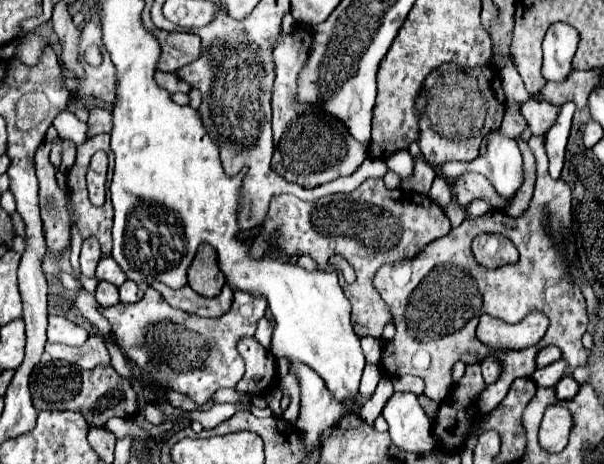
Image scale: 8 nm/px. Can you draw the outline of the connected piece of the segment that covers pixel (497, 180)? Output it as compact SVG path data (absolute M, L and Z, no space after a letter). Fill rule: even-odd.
M491 129L487 133L487 149L483 157L477 157L469 163L445 163L441 175L455 179L463 173L481 173L485 175L501 197L513 197L523 183L523 161L515 139L509 139L501 129Z

